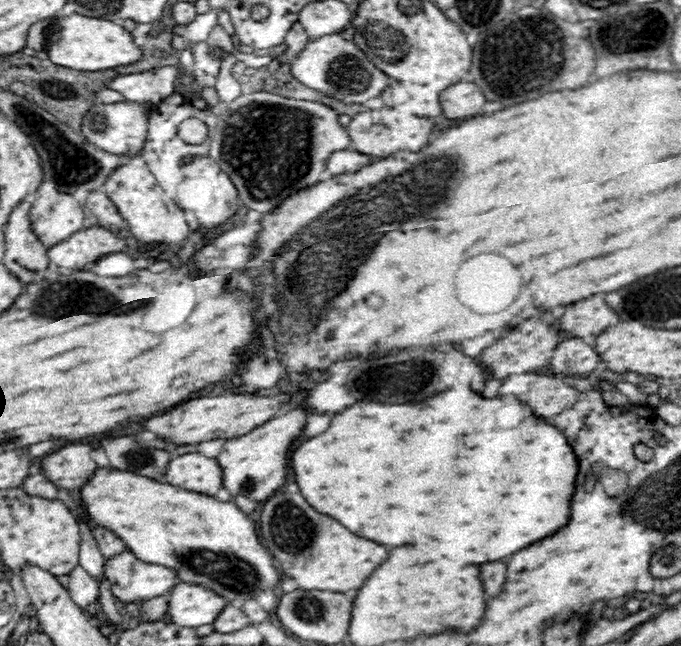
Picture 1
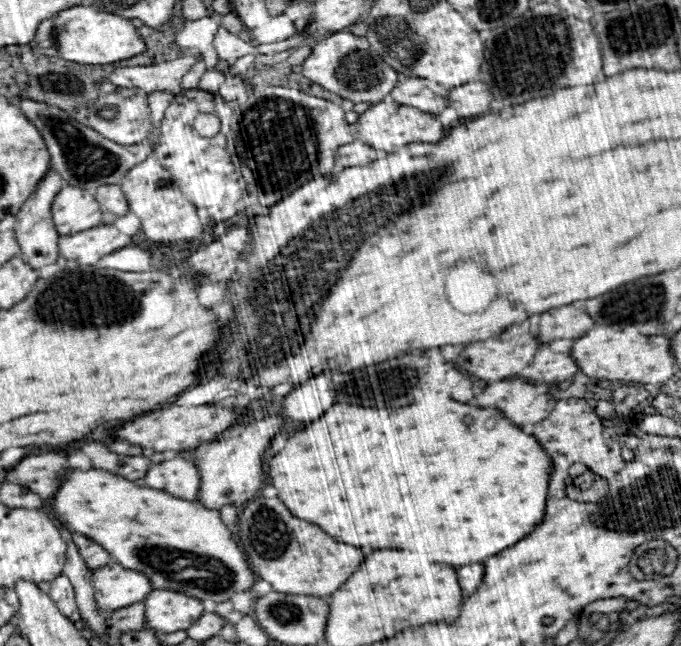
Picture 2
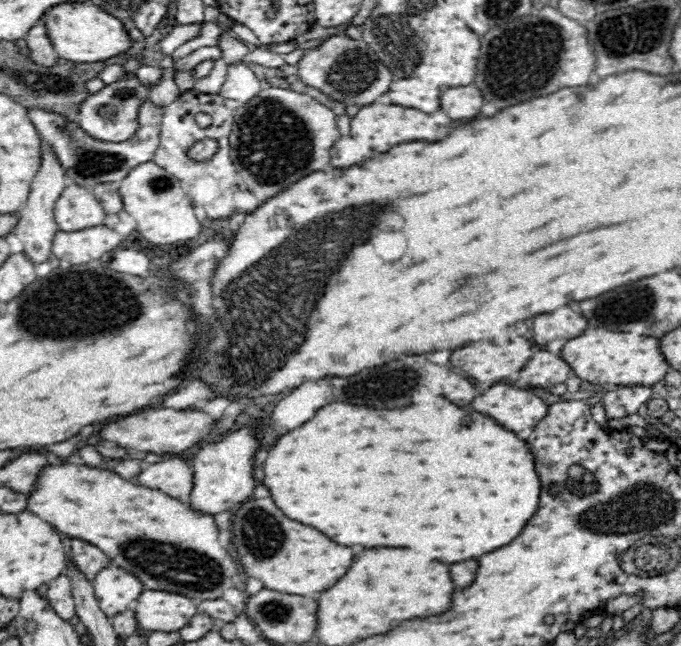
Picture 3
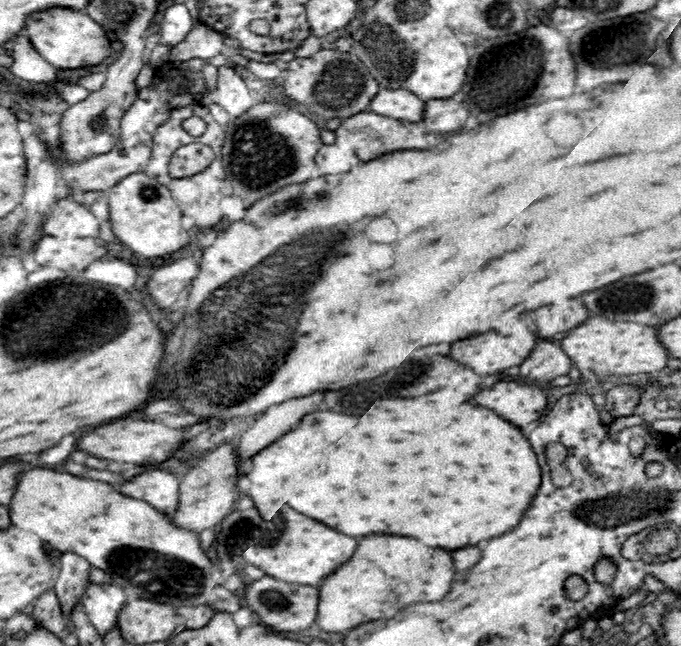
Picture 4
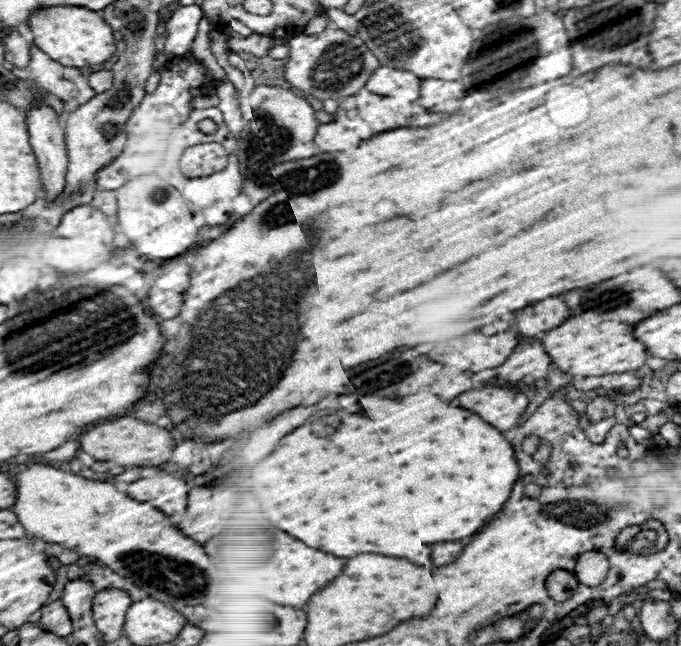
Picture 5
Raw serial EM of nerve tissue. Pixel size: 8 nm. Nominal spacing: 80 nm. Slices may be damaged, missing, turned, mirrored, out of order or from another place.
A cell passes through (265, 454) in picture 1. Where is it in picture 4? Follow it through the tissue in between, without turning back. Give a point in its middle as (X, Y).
(209, 491)

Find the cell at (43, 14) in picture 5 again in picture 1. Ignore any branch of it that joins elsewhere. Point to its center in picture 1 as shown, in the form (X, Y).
(80, 42)

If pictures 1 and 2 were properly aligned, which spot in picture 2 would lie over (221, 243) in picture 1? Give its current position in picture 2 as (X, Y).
(236, 239)

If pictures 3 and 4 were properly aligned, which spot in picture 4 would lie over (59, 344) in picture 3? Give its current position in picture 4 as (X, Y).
(50, 354)

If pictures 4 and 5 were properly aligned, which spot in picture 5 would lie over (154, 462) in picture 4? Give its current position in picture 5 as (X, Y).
(167, 463)

